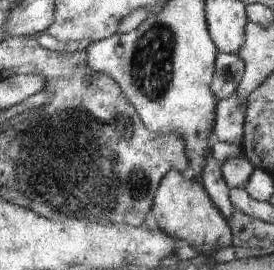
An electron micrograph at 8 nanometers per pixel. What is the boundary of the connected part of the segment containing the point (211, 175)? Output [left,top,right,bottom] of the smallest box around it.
[201,151,234,222]

